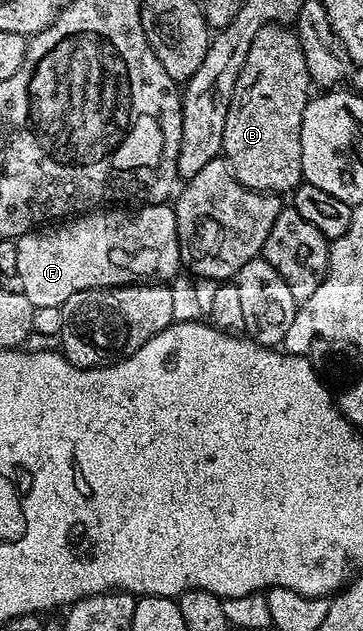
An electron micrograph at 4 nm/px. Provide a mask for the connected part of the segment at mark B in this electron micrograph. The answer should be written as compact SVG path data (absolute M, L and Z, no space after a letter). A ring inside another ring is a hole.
M286 24L265 26L260 32L256 32L252 48L244 60L244 68L240 68L232 100L228 104L222 141L222 154L230 163L231 172L236 176L236 180L240 180L240 184L244 184L249 190L293 192L303 181L300 128L308 95L311 93L309 90L312 90L310 73L297 33Z

